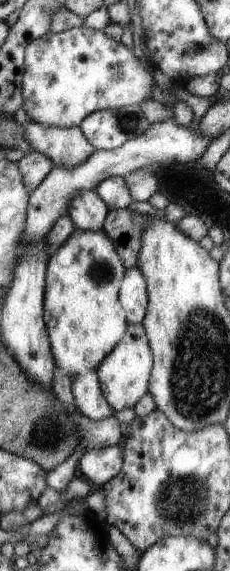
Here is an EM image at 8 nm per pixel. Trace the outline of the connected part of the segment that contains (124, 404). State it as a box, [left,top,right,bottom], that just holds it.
[96,322,154,412]

